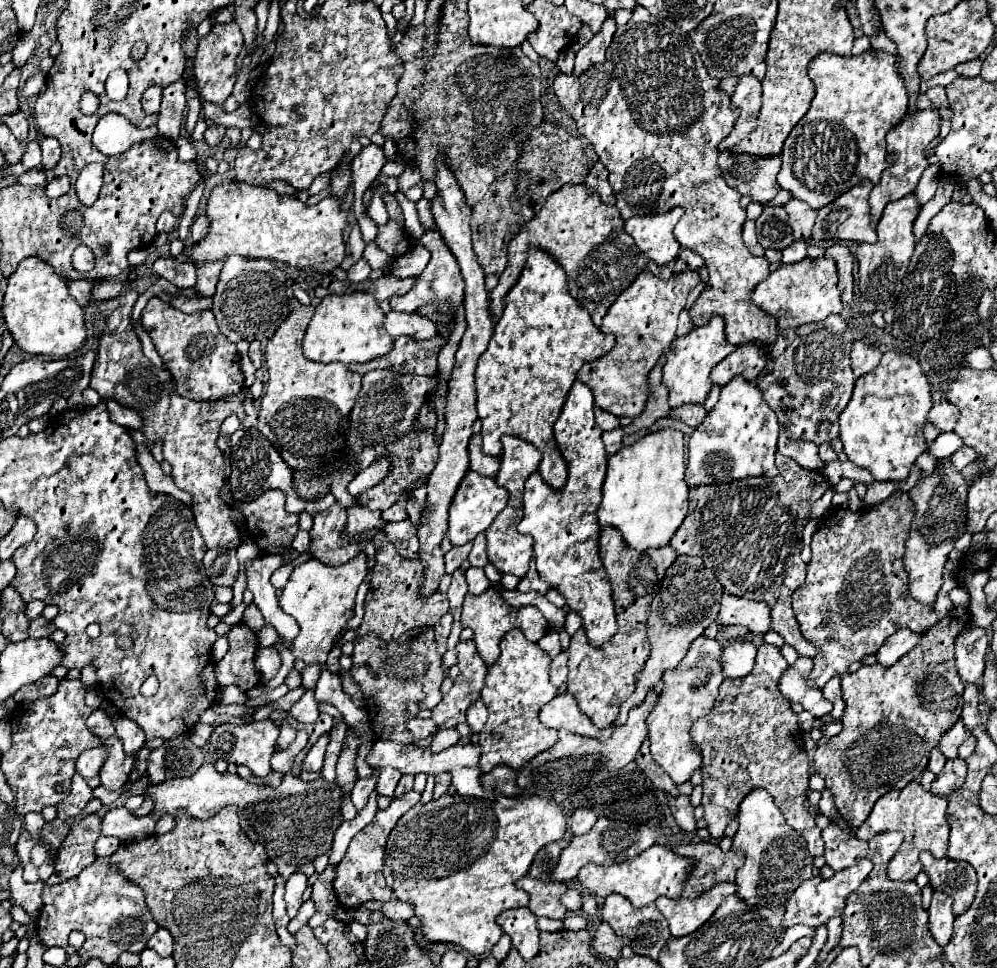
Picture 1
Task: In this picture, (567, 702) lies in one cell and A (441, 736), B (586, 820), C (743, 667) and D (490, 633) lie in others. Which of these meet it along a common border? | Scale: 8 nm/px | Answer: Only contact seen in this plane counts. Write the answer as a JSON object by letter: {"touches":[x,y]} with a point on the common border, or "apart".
{"A":"apart","B":"apart","C":"apart","D":"apart"}

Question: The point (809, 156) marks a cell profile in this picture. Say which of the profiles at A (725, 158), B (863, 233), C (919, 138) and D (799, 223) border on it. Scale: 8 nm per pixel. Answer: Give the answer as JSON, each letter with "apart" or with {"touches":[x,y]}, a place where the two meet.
{"A":{"touches":[778,171]},"B":{"touches":[847,190]},"C":{"touches":[886,147]},"D":{"touches":[805,202]}}

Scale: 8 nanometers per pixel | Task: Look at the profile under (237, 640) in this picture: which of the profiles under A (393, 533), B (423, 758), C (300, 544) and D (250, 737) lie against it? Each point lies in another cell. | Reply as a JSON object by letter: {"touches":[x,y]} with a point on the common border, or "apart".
{"A":"apart","B":"apart","C":"apart","D":"apart"}

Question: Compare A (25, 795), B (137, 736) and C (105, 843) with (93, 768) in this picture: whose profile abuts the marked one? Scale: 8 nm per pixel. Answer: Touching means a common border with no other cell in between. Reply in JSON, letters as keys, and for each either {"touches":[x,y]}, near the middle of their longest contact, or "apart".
{"A":{"touches":[83,752]},"B":"apart","C":"apart"}

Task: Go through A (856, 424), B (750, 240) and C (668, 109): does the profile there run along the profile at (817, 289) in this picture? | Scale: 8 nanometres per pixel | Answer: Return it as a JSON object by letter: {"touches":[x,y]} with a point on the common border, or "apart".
{"A":"apart","B":"apart","C":{"touches":[762,309]}}

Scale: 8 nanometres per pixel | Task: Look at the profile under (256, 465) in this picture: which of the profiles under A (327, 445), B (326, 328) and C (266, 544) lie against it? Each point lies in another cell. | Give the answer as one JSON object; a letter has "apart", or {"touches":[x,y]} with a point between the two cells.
{"A":{"touches":[275,448]},"B":"apart","C":{"touches":[264,492]}}

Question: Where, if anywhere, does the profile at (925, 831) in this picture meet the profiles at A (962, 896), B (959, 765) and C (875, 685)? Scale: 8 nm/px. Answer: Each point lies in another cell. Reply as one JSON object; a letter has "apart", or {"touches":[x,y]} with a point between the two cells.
{"A":{"touches":[931,853]},"B":{"touches":[938,794]},"C":{"touches":[881,796]}}

